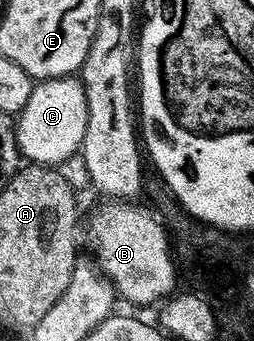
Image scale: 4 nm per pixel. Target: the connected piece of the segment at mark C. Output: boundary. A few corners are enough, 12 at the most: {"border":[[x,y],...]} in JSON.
{"border":[[81,79],[35,83],[16,120],[18,151],[57,166],[81,149]]}

